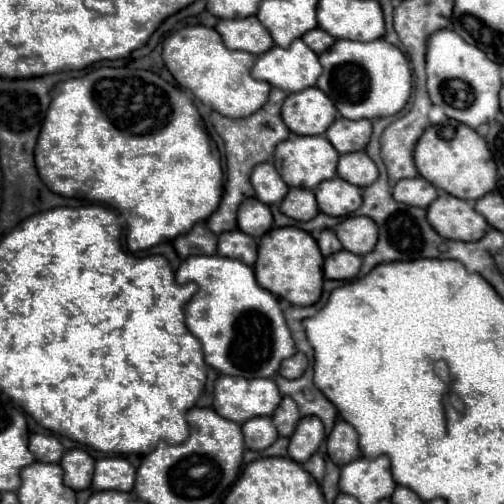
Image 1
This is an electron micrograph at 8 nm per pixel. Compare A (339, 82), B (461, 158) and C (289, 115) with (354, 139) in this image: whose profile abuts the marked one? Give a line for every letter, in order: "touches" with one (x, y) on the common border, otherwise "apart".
A: touches (355, 119)
B: apart
C: touches (329, 125)

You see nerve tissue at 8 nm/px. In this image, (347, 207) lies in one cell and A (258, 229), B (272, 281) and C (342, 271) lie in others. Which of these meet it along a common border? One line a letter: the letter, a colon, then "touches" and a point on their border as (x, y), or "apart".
A: apart
B: apart
C: apart

